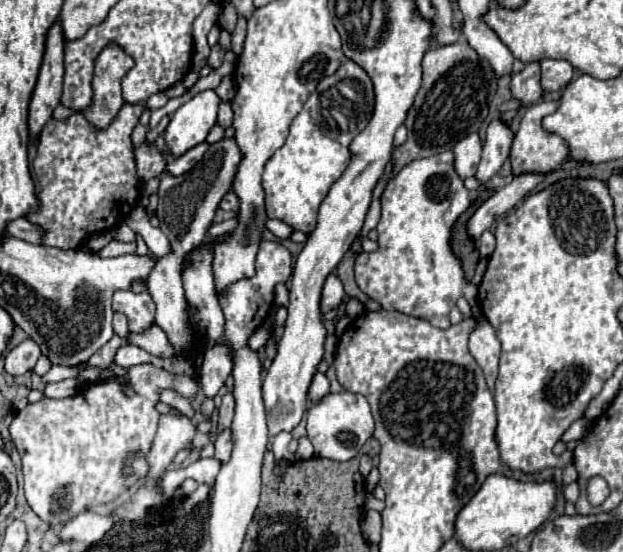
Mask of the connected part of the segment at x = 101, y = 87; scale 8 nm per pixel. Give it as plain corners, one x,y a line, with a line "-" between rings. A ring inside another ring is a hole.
107,45
99,57
95,59
95,71
93,71
93,99
91,99
91,105
87,105
87,109
81,109
81,111
75,111
71,107
65,107
65,105
57,105
55,111
53,111
53,117
59,119
59,121
67,121
71,115
75,113
83,113
83,117
89,121
91,127
95,129
107,129
111,125
111,121
119,115
119,109
125,105
125,99
123,99
123,93
121,93
121,81
123,77
129,73
129,69
135,65
133,57
123,53
123,47
119,45

